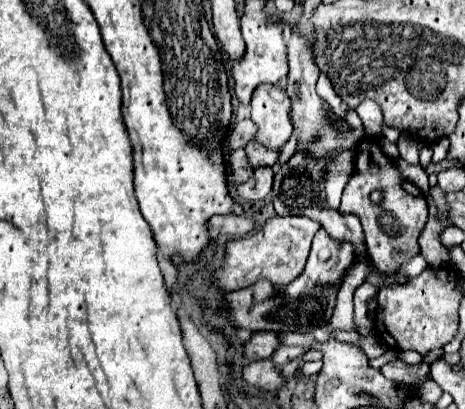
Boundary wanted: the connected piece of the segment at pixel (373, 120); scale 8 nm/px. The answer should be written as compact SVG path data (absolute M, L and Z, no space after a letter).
M364 100L358 106L358 114L363 122L364 130L381 130L383 124L383 114L379 106L372 100Z

